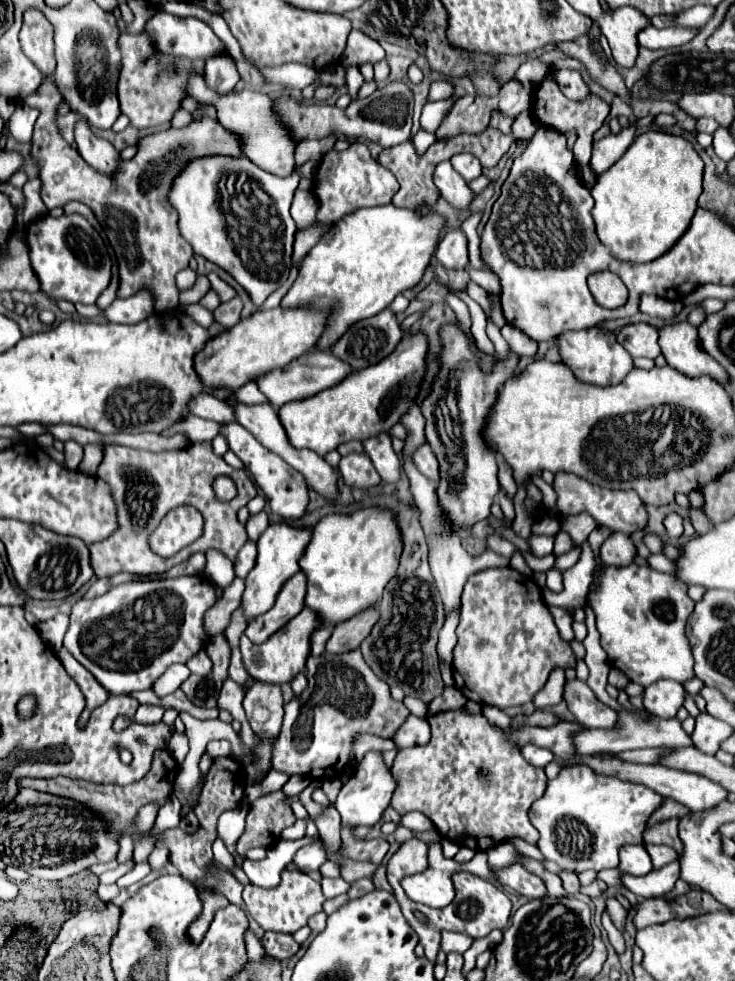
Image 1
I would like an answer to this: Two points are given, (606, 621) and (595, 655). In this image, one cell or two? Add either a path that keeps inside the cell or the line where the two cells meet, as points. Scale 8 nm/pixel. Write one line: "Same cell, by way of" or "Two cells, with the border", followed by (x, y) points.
Two cells, with the border (587, 605), (590, 605), (590, 608), (594, 611), (601, 645), (611, 665)

